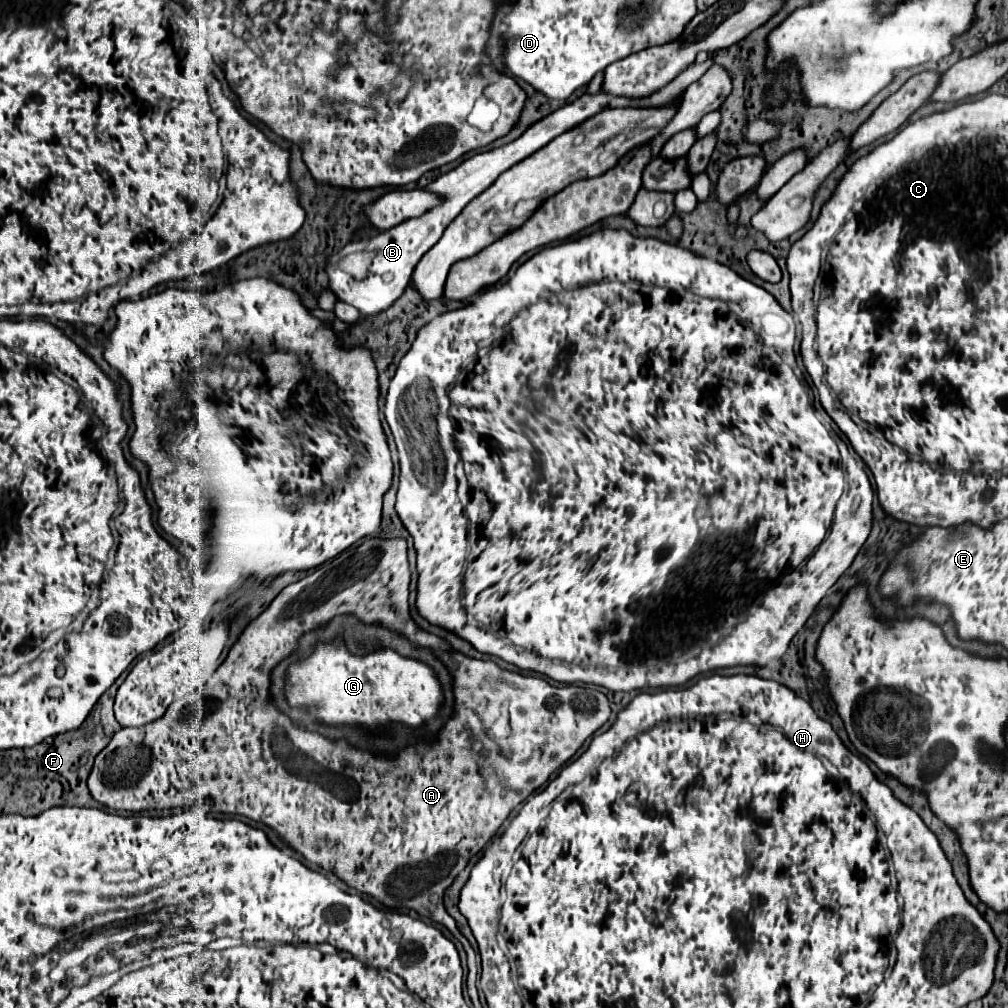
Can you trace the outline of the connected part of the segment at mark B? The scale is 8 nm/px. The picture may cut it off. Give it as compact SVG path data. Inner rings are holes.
M708 59L706 63L702 65L690 65L690 69L686 69L684 73L680 73L674 81L670 81L670 85L662 87L658 93L652 93L650 97L644 97L642 101L632 101L628 97L614 97L614 95L606 95L606 93L596 93L596 95L582 95L578 97L576 101L560 107L558 111L550 113L548 117L536 121L534 125L530 125L516 141L504 145L504 147L498 147L498 149L492 149L492 151L484 151L484 153L478 153L466 161L462 161L456 169L440 175L436 181L432 181L426 191L438 195L440 203L432 209L428 209L422 217L414 217L414 219L406 219L402 221L400 225L396 225L394 229L386 229L386 231L380 231L378 235L374 237L368 237L368 239L354 239L350 241L346 247L342 247L340 251L336 251L334 255L328 257L328 265L326 265L326 273L328 273L328 285L330 289L334 291L334 295L356 307L360 311L360 317L372 317L372 315L378 315L382 311L386 311L402 293L404 289L408 287L410 283L410 273L414 271L414 265L418 265L418 261L422 259L422 255L442 237L444 229L452 223L454 217L460 215L460 211L476 197L480 195L482 191L486 191L496 179L500 173L504 173L506 169L510 169L512 165L520 163L522 159L526 159L528 155L532 155L534 151L538 151L540 147L544 147L546 143L550 143L554 137L570 131L572 127L580 125L582 121L594 117L596 113L604 111L604 109L612 109L612 107L666 107L668 103L672 103L676 99L676 95L680 95L684 91L686 85L698 81L708 69L710 69L712 61ZM352 253L364 253L370 257L370 263L366 267L366 273L362 279L354 279L350 273L346 273L344 269L340 269L338 265L334 265L336 261L340 261L342 257L348 257Z

